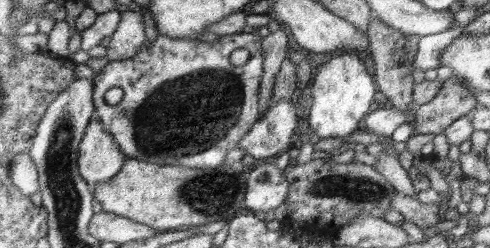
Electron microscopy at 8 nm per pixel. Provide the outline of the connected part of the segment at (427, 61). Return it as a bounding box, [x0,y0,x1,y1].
[410,26,464,72]

